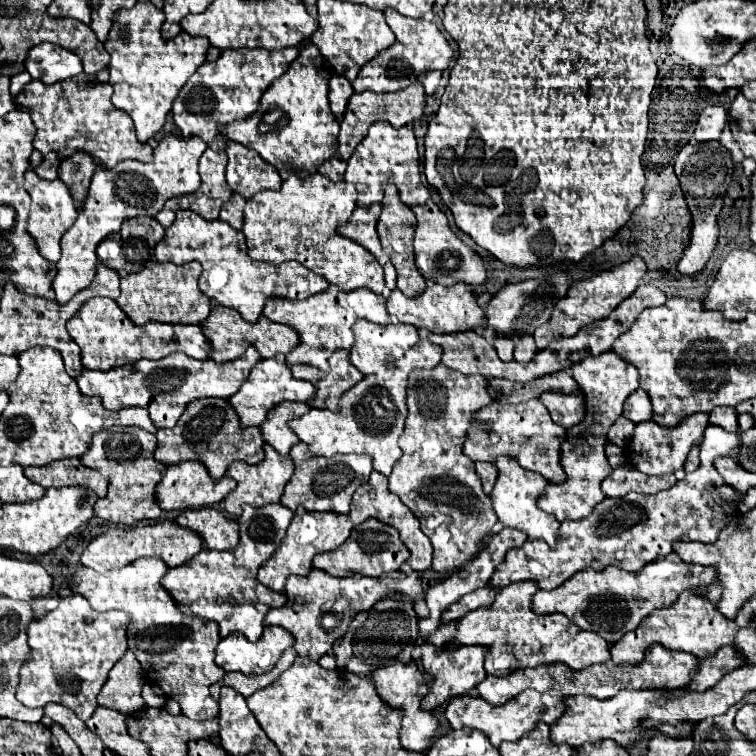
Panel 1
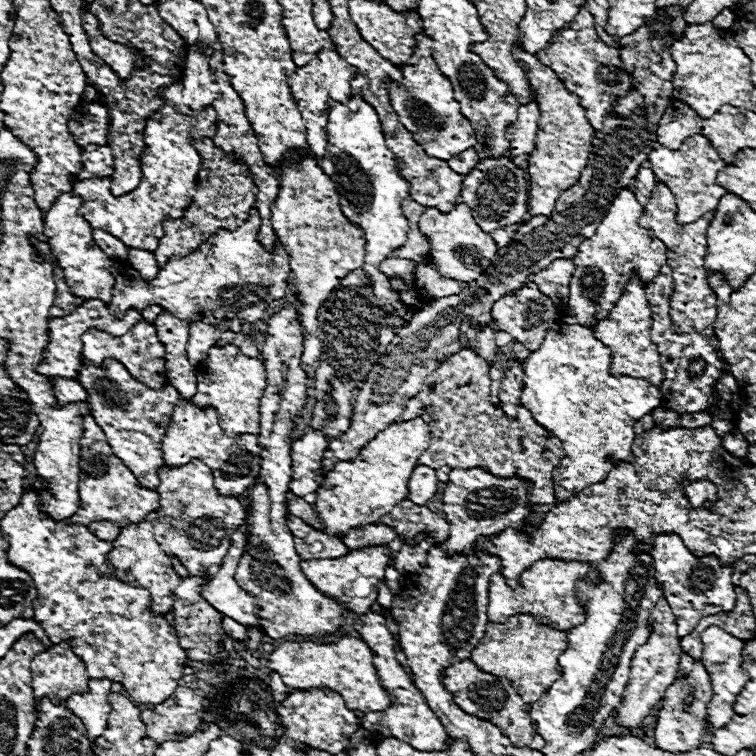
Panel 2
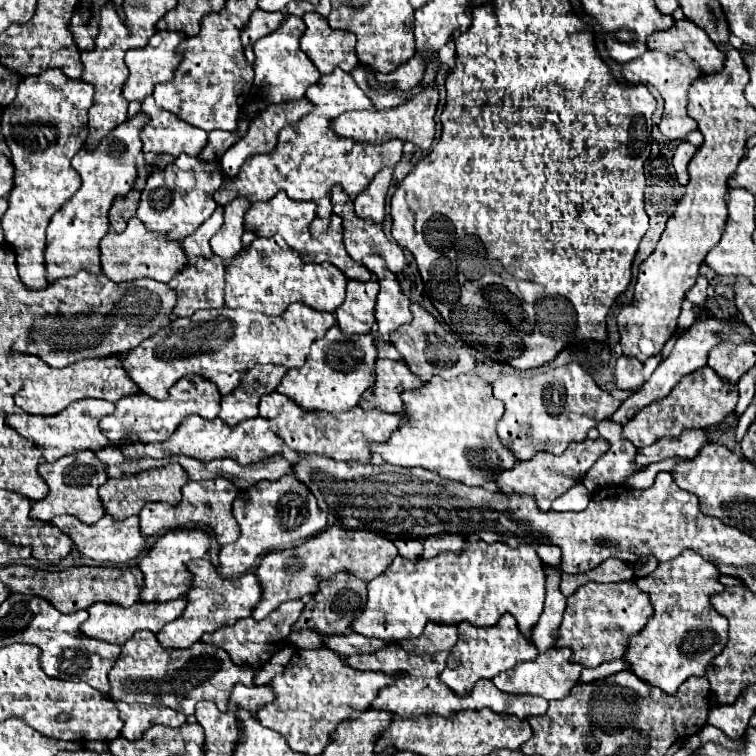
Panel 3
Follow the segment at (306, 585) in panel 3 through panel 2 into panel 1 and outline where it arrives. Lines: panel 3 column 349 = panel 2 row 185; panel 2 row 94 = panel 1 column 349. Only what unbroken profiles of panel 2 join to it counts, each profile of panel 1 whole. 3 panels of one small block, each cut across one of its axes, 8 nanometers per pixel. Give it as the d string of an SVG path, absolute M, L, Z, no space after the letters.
M366 520L360 526L356 526L350 534L350 538L336 550L336 552L324 552L312 560L312 566L318 570L324 570L332 576L344 578L352 574L364 574L364 576L382 576L386 572L398 570L406 560L410 552L402 544L396 528L380 522L380 520Z

